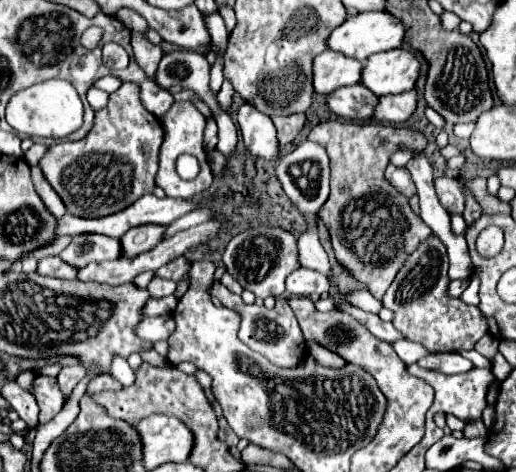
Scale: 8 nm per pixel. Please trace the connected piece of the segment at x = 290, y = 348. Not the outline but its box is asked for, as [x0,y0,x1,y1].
[210,284,306,368]

